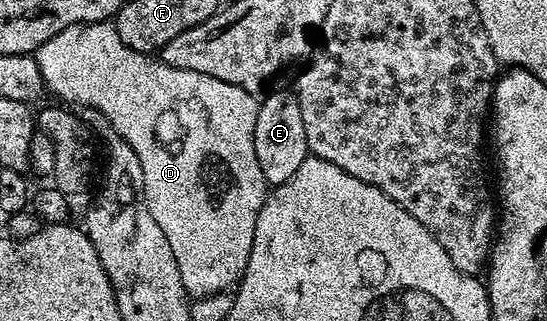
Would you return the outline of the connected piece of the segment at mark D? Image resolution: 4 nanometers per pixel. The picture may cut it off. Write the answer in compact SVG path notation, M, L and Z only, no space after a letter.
M109 22L71 26L55 34L55 38L51 38L42 48L38 48L35 57L42 77L45 79L45 86L57 89L62 96L68 96L71 100L82 100L85 104L93 104L97 108L104 109L110 119L115 120L115 124L131 140L133 140L133 130L137 130L137 122L141 120L141 126L139 126L141 142L135 140L135 144L139 148L137 160L143 166L145 204L151 210L151 218L159 222L159 230L163 230L167 242L171 242L171 254L175 254L175 262L179 266L179 278L183 278L183 286L193 298L230 291L245 274L245 267L249 261L251 246L255 238L255 222L259 218L259 210L267 195L263 169L259 167L259 158L255 158L255 118L257 117L258 97L237 85L219 81L218 78L213 78L208 74L195 73L189 69L173 69L160 58L131 50L131 46L127 46L123 38L119 38L116 27Z

